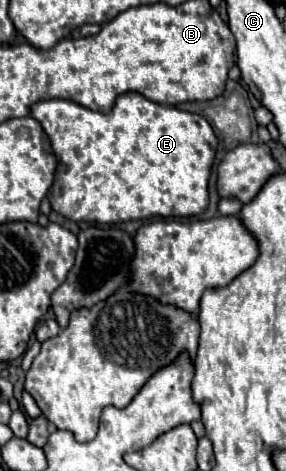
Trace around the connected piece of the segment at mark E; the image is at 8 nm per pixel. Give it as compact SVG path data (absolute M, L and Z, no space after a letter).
M124 93L110 113L98 113L66 99L46 99L32 107L32 117L42 123L58 159L54 183L48 191L56 213L72 221L124 223L152 215L190 217L208 207L208 181L218 139L202 115L154 103L140 93Z

